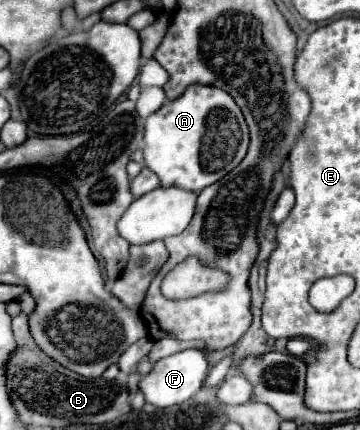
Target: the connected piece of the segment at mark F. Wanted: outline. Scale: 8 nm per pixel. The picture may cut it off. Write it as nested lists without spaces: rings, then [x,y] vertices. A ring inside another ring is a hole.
[[[190,348],[190,350],[182,350],[182,352],[176,352],[168,358],[158,360],[154,364],[152,372],[140,378],[138,388],[144,394],[148,404],[152,404],[156,408],[168,408],[168,406],[180,404],[180,402],[188,400],[192,394],[196,394],[202,388],[206,372],[208,372],[208,362],[206,362],[204,352]]]

